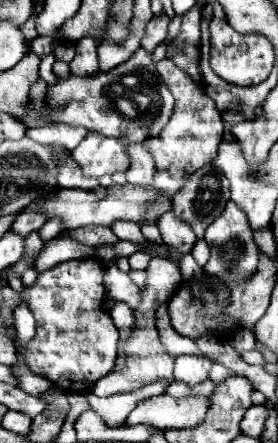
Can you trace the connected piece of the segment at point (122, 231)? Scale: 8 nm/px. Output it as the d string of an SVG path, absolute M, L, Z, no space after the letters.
M116 220L112 226L112 232L120 238L120 240L130 240L130 242L144 242L144 236L140 232L140 226L134 222L122 222Z

